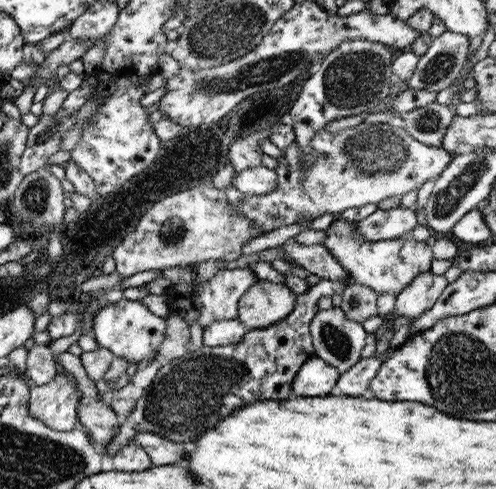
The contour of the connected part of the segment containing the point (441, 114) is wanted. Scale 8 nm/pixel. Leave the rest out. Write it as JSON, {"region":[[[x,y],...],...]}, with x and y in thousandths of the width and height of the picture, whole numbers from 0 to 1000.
{"region":[[[871,209],[849,221],[819,229],[808,235],[815,245],[815,266],[841,290],[861,301],[881,301],[899,272],[915,239],[915,227],[901,215]]]}

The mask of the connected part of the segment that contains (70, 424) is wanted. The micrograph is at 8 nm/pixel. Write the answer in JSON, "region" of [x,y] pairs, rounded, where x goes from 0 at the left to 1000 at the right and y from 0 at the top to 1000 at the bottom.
{"region":[[[131,755],[95,785],[56,798],[56,843],[69,845],[91,871],[119,888],[149,875],[155,863],[151,771]]]}

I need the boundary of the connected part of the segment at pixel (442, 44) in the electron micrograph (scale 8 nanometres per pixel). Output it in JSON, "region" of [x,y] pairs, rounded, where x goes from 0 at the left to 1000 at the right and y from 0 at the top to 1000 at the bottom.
{"region":[[[893,65],[869,78],[863,102],[845,115],[833,153],[825,157],[825,182],[883,190],[927,151],[946,106],[946,80],[933,70]]]}

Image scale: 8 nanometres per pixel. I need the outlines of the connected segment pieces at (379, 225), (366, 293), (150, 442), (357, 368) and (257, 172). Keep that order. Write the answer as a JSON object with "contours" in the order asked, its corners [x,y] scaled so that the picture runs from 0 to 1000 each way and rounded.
{"contours":[[[[808,417],[772,429],[758,425],[744,442],[718,454],[718,481],[744,495],[804,489],[841,458],[833,427]]],[[[708,577],[685,601],[685,609],[681,626],[694,646],[712,658],[728,663],[758,644],[760,601],[740,585]]],[[[274,883],[262,898],[294,924],[308,953],[363,949],[379,930],[369,904],[333,900],[306,883]]],[[[768,724],[734,730],[696,755],[675,779],[665,806],[671,810],[724,810],[742,806],[746,777],[768,748]]],[[[530,339],[500,344],[470,360],[466,380],[474,384],[474,395],[482,397],[538,397],[558,380],[556,352]]]]}

